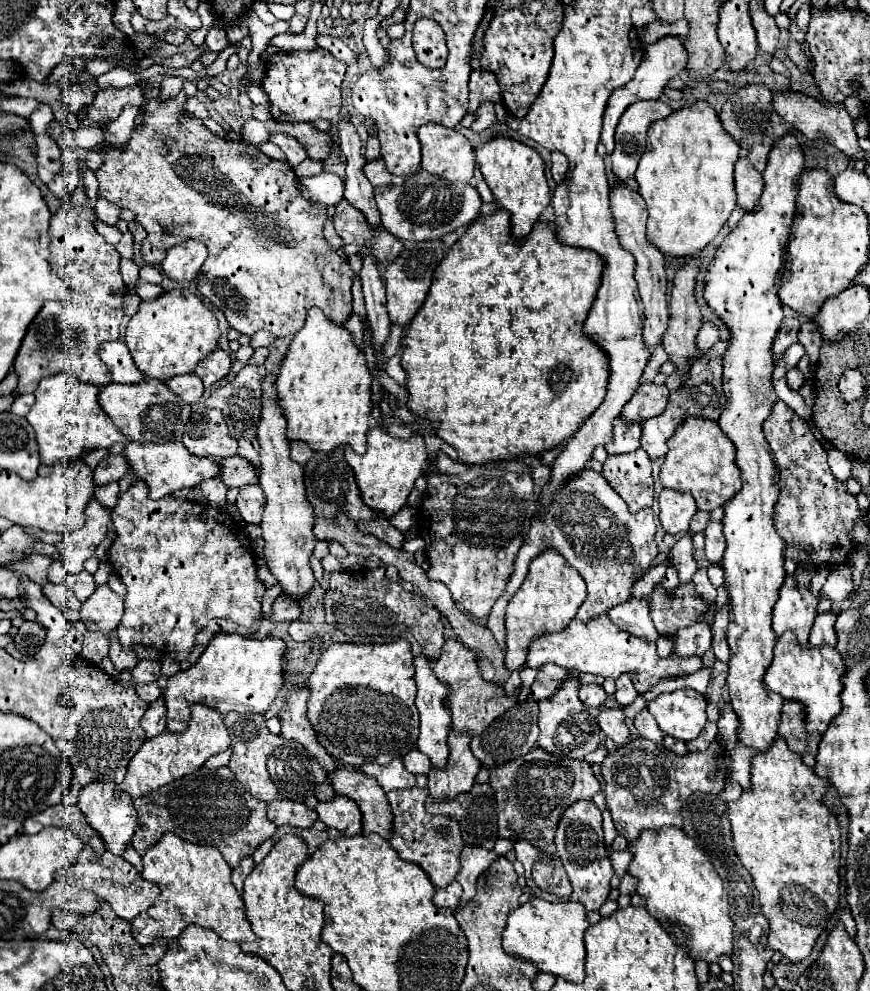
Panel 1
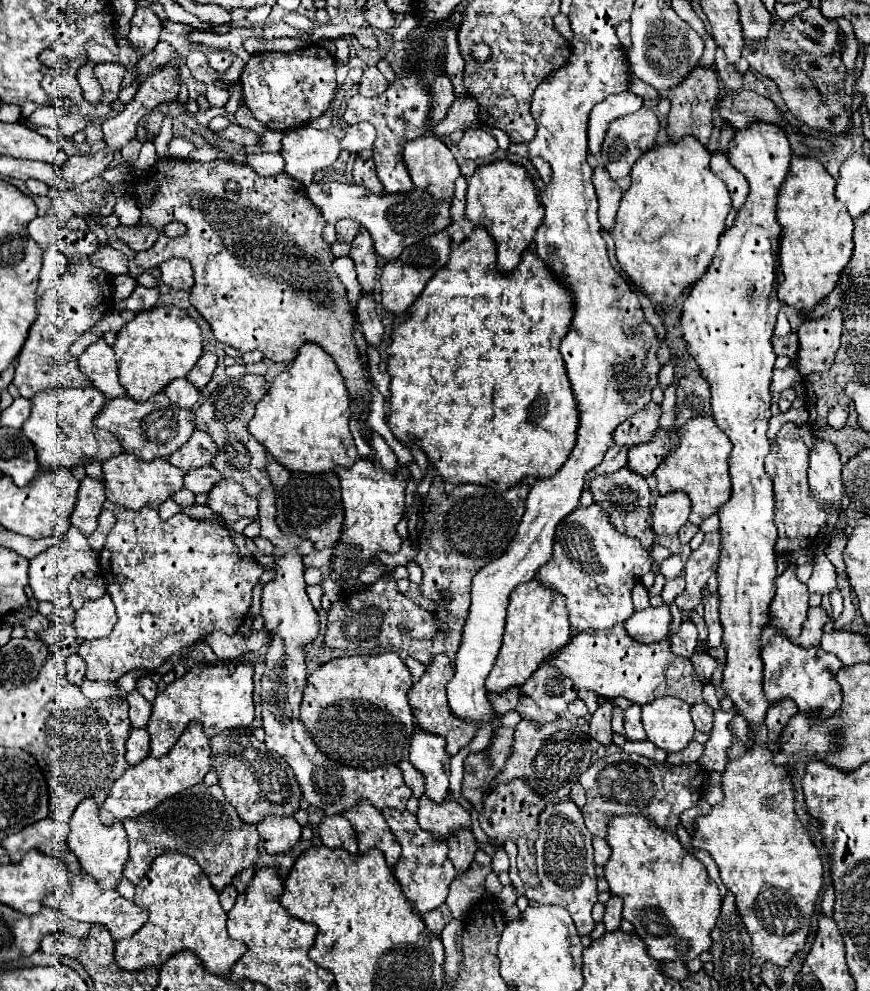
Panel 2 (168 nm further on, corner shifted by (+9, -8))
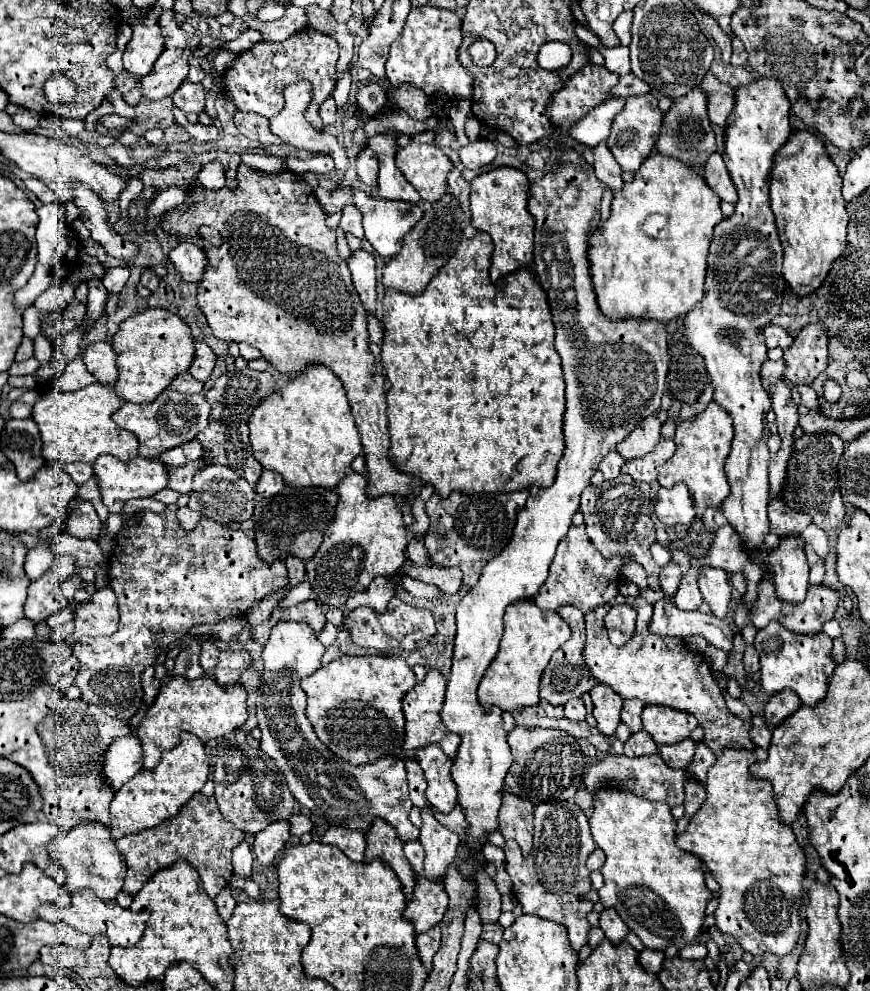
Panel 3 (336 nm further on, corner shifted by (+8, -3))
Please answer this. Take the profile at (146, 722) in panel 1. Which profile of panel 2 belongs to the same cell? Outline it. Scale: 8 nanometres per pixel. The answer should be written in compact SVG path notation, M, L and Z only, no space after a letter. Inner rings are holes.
M132 729L128 741L126 741L126 761L128 765L136 765L142 759L146 759L150 753L150 739L146 729Z

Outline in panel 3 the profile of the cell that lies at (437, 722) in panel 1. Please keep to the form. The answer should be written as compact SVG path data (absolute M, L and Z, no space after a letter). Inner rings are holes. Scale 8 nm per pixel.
M429 744L415 750L415 758L427 778L427 802L439 812L451 812L457 802L457 786L451 778L451 758L439 750L439 744Z

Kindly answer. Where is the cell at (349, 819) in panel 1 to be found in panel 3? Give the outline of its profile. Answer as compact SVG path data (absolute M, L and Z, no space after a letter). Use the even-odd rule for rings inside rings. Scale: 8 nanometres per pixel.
M331 826L325 832L323 842L331 844L331 846L337 846L339 850L343 850L355 862L363 860L365 834L359 832L359 830L351 830L351 828L345 828L345 826Z

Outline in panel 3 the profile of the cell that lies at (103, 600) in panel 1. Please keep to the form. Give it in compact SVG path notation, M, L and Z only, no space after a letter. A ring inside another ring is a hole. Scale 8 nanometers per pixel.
M107 586L95 590L87 602L75 608L75 640L81 636L111 636L119 626L117 596Z

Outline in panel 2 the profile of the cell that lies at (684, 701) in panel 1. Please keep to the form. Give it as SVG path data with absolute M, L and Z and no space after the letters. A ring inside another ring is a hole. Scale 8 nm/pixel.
M662 697L642 707L642 725L648 739L666 753L682 751L694 735L690 707L676 697Z

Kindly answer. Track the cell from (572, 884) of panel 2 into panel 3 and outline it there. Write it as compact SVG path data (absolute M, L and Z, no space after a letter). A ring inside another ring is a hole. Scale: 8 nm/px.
M569 800L543 802L535 808L535 834L531 854L523 858L519 844L515 844L513 840L507 840L503 850L507 872L513 882L513 896L517 898L517 902L521 902L523 912L567 926L571 946L575 946L575 950L581 950L591 930L587 912L593 910L593 902L587 898L591 880L585 862L587 856L595 850L585 812Z

